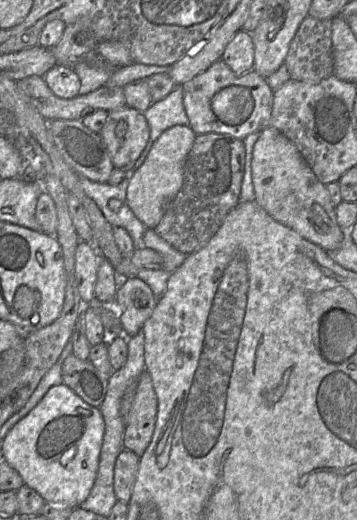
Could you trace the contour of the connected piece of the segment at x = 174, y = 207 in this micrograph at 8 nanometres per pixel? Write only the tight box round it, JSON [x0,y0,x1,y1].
[154,135,245,255]

